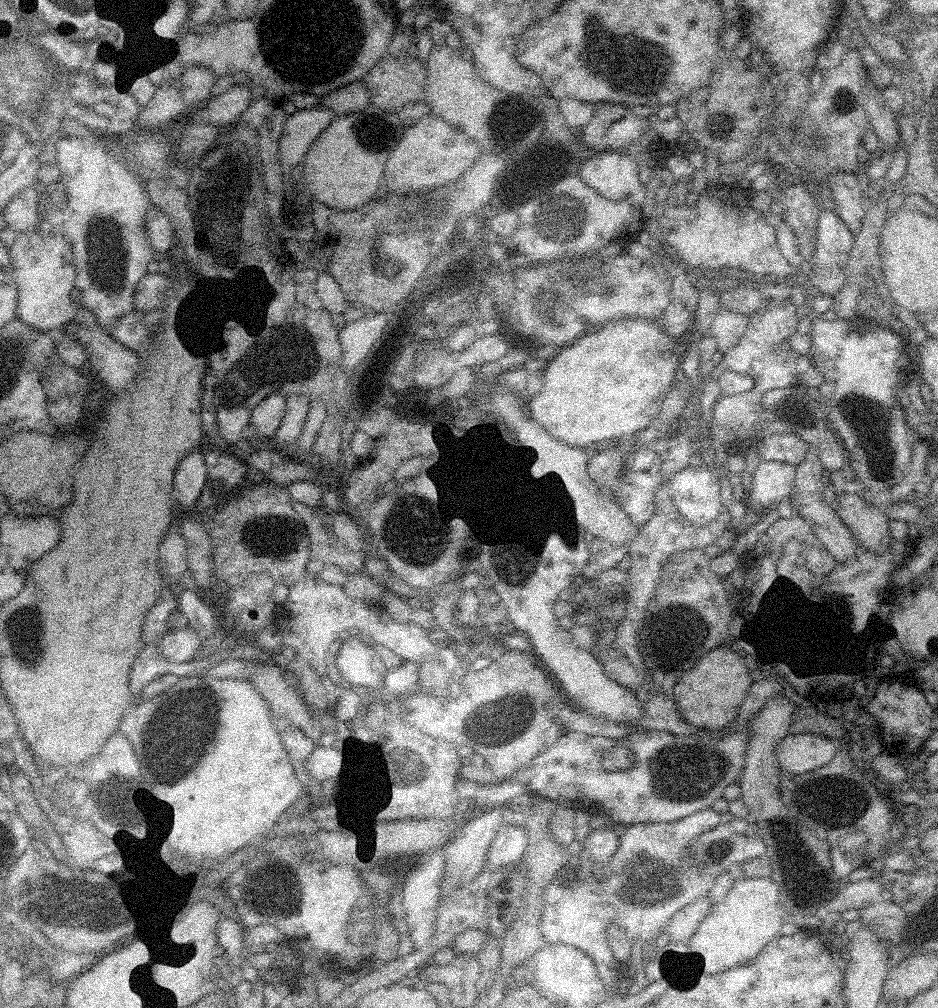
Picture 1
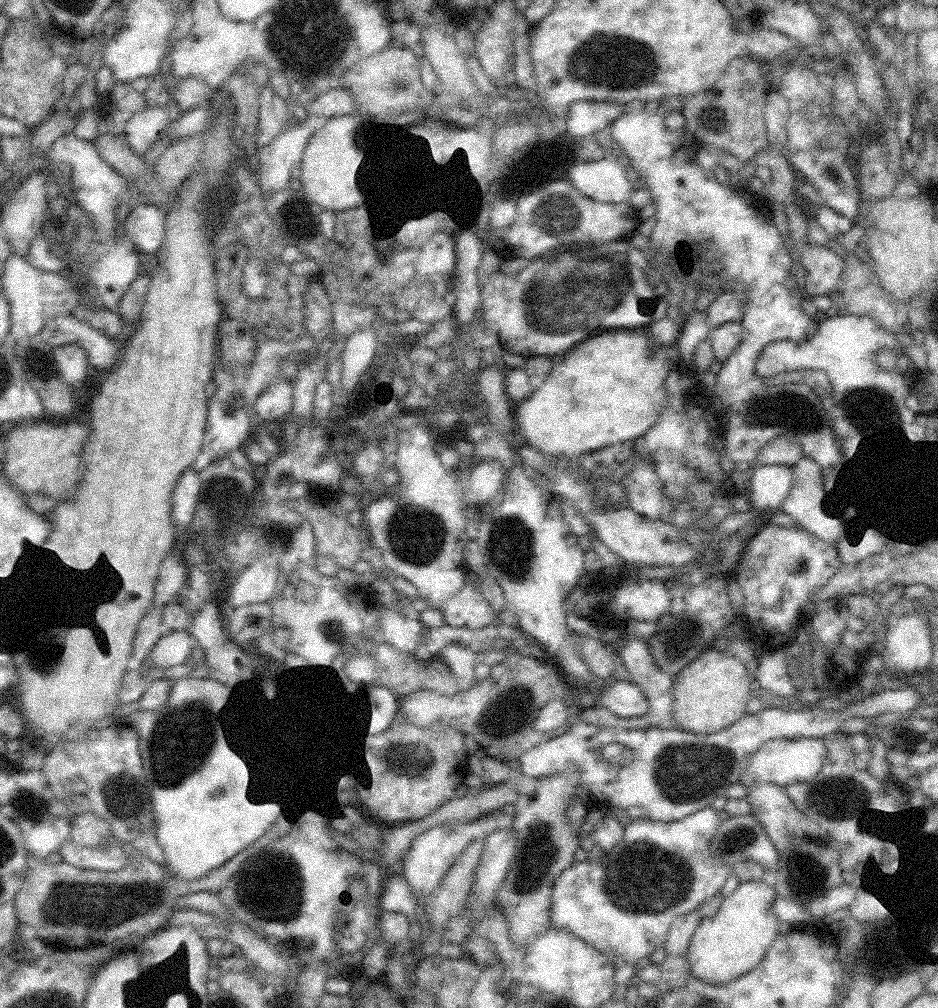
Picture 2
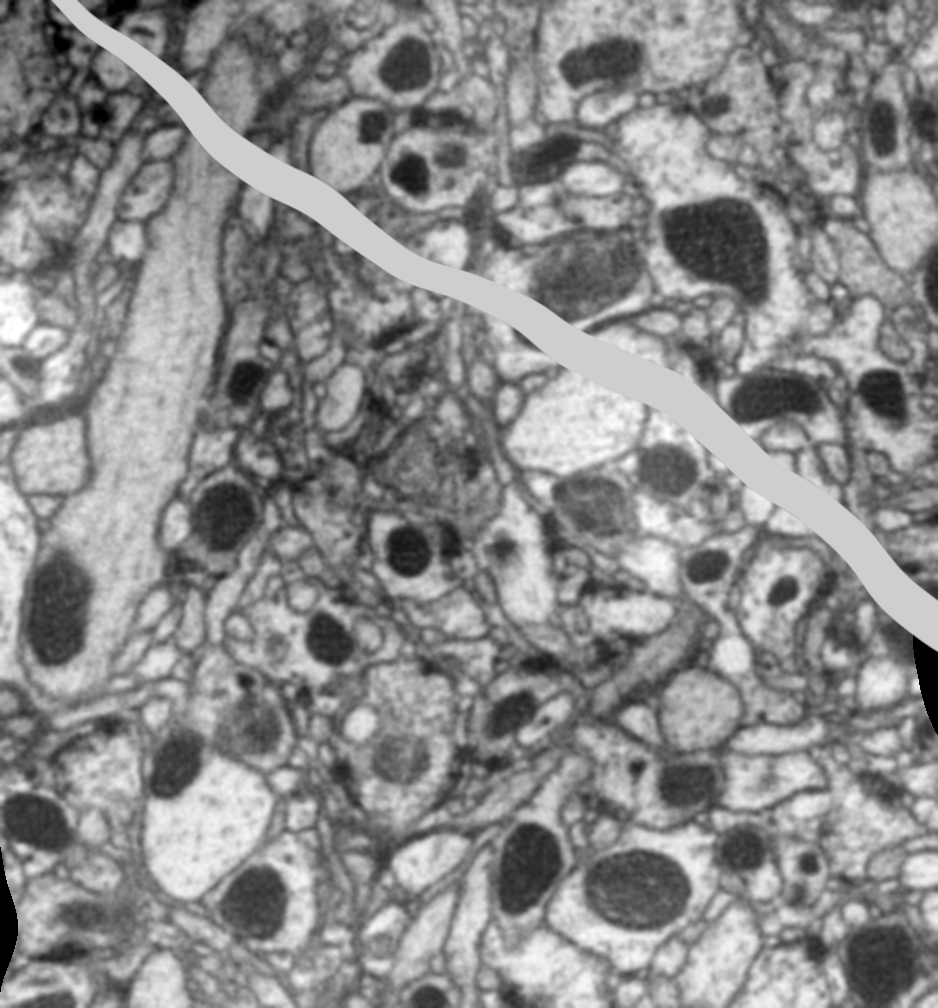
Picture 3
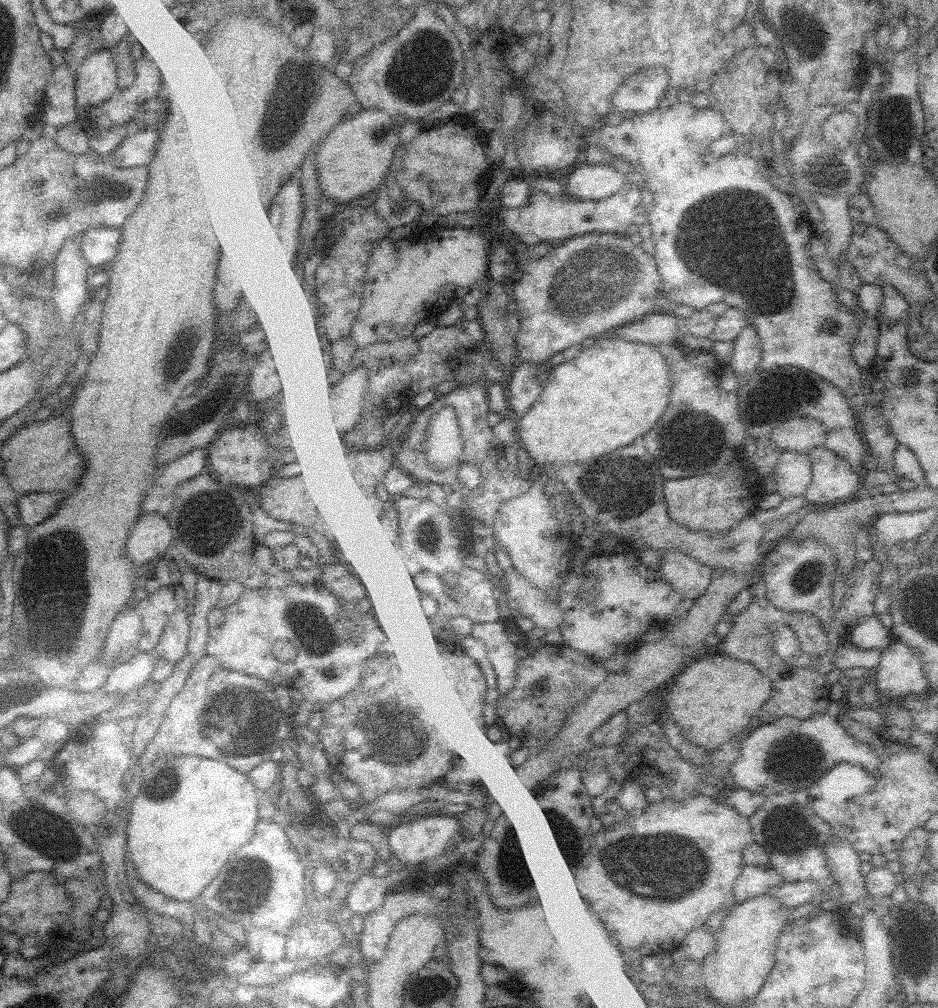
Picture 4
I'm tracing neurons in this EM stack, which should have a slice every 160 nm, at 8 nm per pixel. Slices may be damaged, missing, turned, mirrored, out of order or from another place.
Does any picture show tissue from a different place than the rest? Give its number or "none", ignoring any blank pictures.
none

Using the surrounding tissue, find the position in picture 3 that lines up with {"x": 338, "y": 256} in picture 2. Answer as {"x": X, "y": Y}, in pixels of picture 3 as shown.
{"x": 330, "y": 267}

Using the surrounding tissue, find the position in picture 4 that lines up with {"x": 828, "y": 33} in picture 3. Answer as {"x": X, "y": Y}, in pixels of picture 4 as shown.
{"x": 835, "y": 39}

